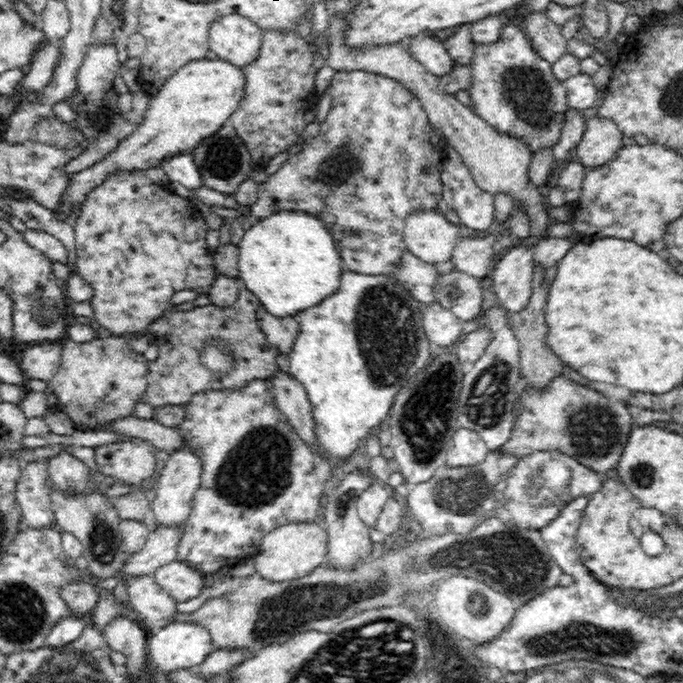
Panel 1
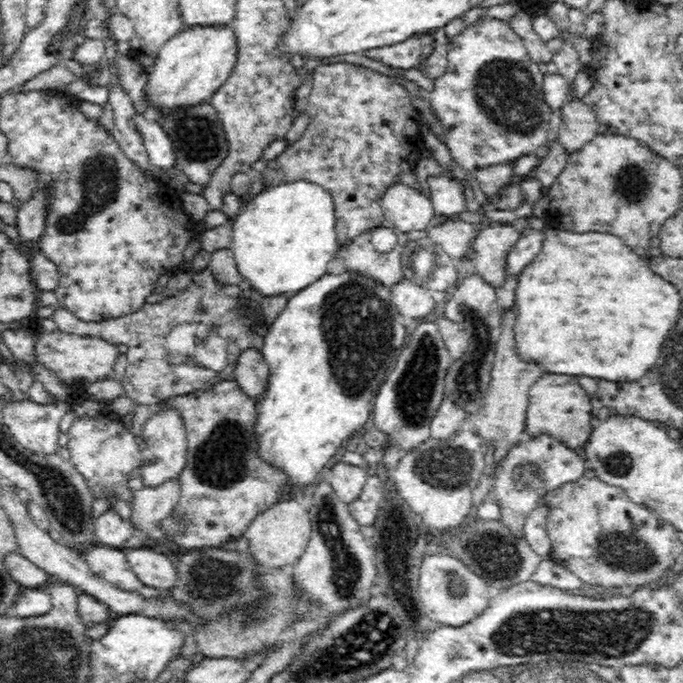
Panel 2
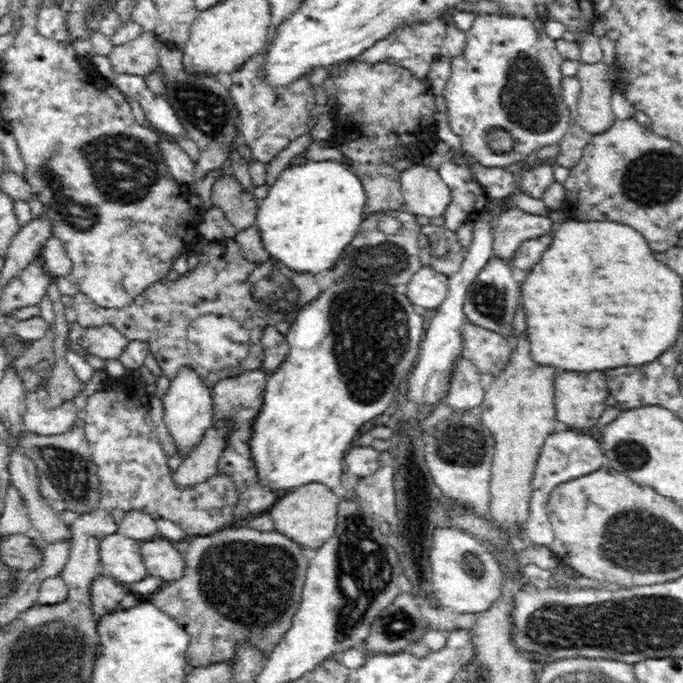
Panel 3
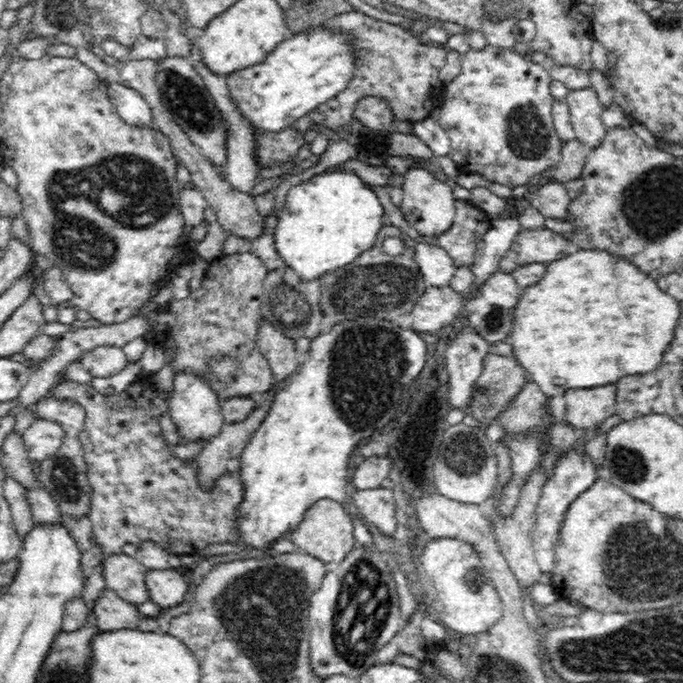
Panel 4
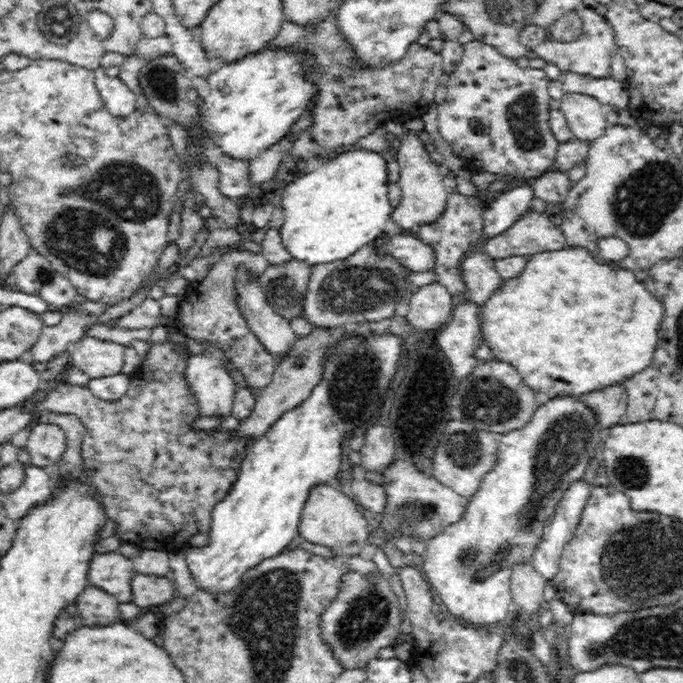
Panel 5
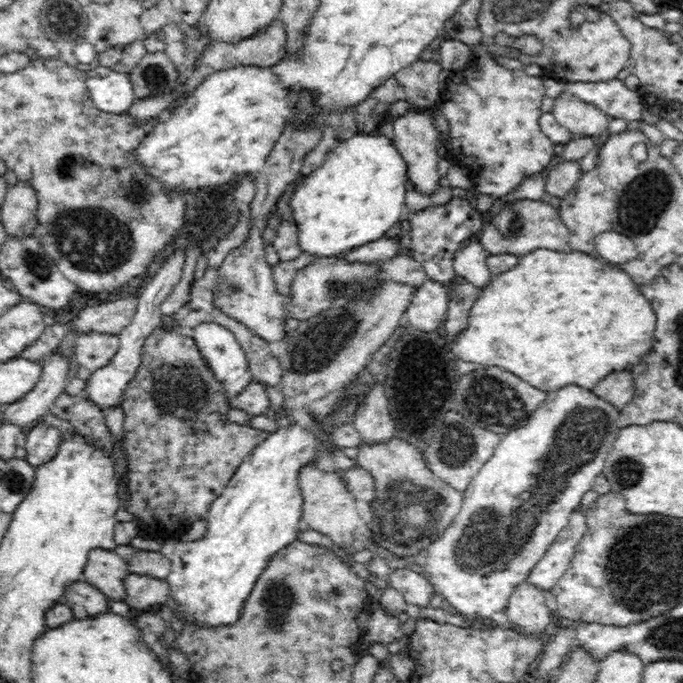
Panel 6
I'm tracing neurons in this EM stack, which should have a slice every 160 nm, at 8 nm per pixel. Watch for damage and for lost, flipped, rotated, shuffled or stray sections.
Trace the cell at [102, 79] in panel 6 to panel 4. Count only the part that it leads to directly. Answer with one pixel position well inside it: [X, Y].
[132, 107]

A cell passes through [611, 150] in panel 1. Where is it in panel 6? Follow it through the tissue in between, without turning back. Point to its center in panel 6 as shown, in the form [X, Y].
[582, 120]

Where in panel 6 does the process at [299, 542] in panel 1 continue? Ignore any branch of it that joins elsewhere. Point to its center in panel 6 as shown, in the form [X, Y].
[329, 508]

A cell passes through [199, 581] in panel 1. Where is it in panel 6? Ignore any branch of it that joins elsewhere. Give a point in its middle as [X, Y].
[142, 592]

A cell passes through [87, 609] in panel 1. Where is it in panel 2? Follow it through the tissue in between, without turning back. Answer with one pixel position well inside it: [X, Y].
[20, 571]

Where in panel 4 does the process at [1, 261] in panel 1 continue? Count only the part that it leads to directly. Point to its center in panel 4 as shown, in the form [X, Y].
[19, 330]

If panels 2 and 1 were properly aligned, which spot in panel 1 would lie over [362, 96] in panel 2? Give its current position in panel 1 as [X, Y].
[381, 104]

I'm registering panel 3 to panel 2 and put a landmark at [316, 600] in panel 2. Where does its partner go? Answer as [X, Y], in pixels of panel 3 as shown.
[334, 590]

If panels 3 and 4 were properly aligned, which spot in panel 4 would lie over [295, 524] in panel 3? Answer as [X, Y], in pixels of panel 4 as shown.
[301, 549]

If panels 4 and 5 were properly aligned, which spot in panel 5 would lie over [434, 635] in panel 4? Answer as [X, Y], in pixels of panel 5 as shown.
[441, 633]

